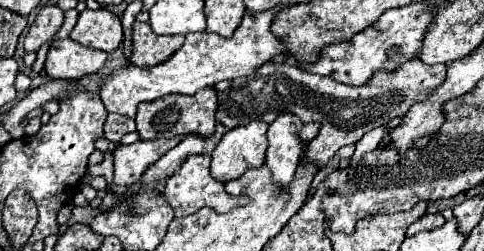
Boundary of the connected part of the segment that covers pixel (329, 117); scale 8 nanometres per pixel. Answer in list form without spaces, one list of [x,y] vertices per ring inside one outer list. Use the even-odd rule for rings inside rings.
[[[414,59],[400,65],[394,73],[376,73],[364,87],[348,87],[330,77],[306,73],[296,65],[268,63],[250,77],[238,77],[226,91],[218,93],[220,107],[216,119],[226,129],[248,125],[250,121],[272,123],[282,111],[300,117],[304,123],[320,121],[320,131],[304,149],[302,159],[324,169],[340,147],[356,143],[364,133],[386,125],[394,117],[404,117],[416,101],[424,101],[424,97],[432,95],[432,89],[440,87],[444,77],[446,65],[426,65]]]

